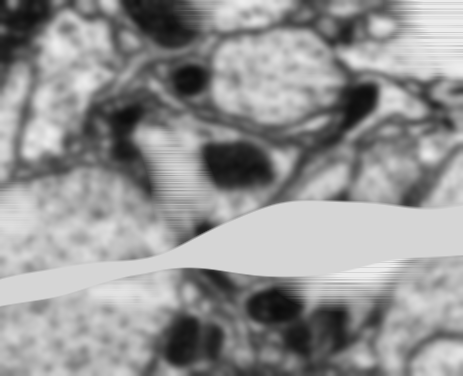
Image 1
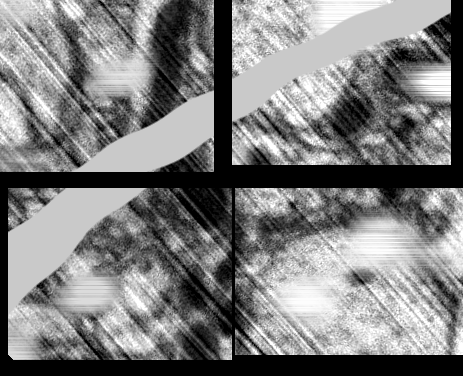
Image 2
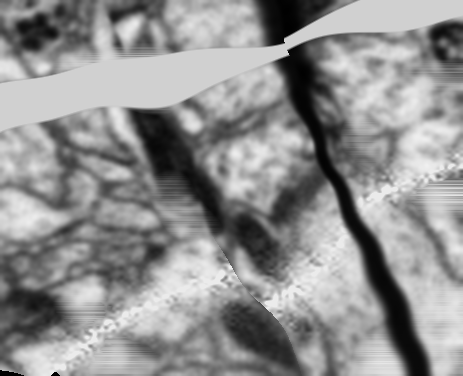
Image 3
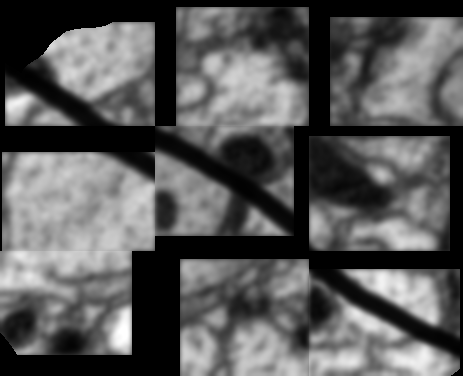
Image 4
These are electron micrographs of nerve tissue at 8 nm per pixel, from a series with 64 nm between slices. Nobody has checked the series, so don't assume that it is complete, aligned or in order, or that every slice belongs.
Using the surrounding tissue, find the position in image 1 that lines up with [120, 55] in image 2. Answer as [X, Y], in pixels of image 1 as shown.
[366, 163]

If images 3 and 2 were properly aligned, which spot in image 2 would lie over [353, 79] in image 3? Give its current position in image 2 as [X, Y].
[433, 144]

